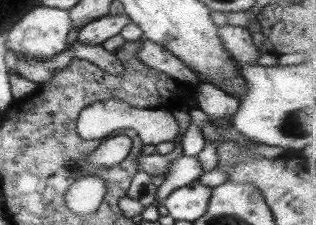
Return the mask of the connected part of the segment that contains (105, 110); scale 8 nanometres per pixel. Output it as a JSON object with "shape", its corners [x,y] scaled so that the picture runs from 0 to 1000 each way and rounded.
{"shape":[[[367,436],[297,453],[263,480],[241,524],[241,596],[256,622],[313,622],[370,573],[424,578],[449,649],[494,649],[513,631],[547,627],[563,591],[563,551],[532,484],[421,480]]]}

